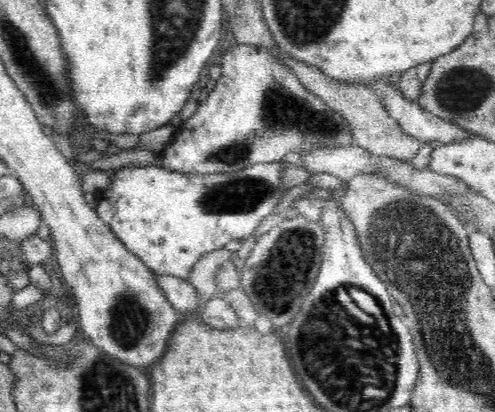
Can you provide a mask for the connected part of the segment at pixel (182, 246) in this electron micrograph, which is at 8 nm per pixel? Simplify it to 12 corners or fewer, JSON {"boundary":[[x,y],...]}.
{"boundary":[[283,161],[108,172],[101,220],[157,274],[252,236]]}

